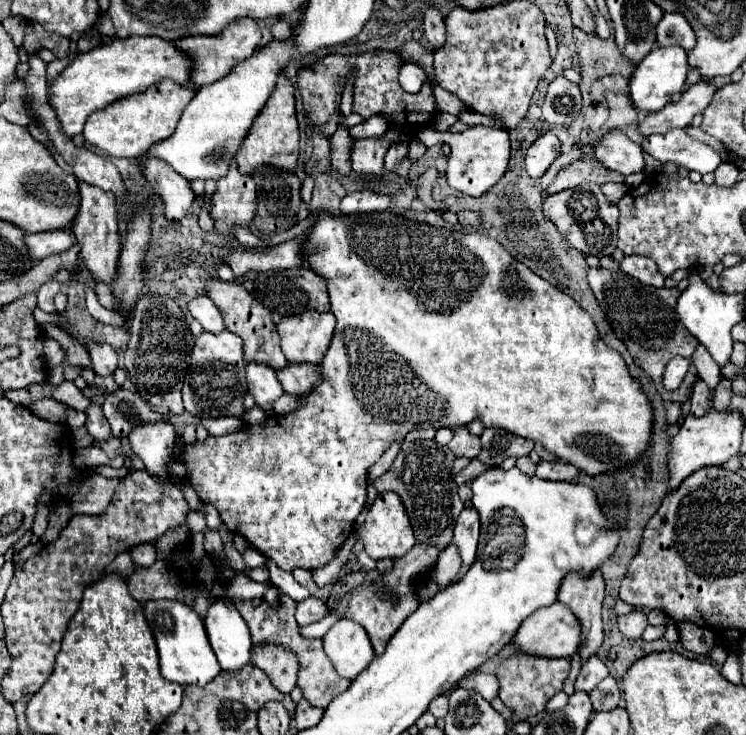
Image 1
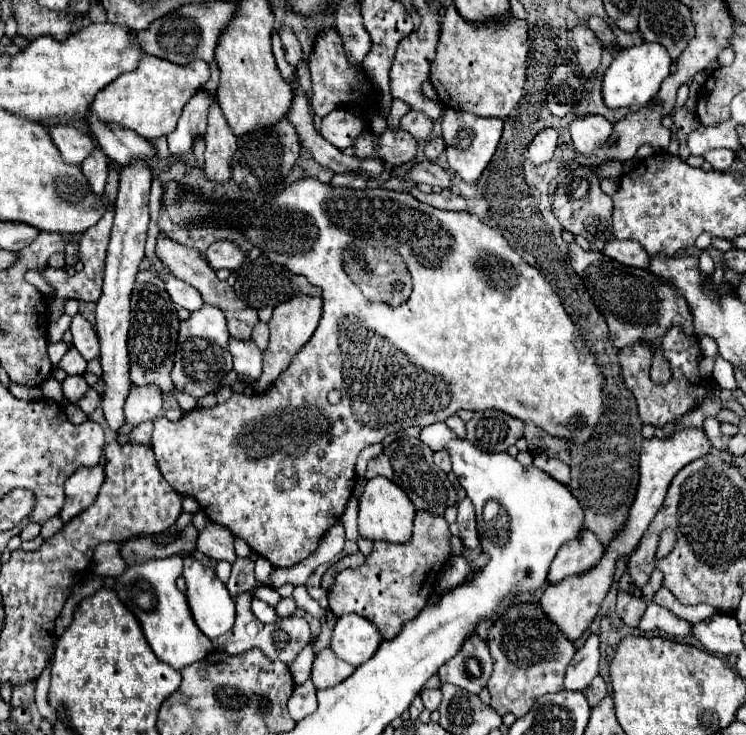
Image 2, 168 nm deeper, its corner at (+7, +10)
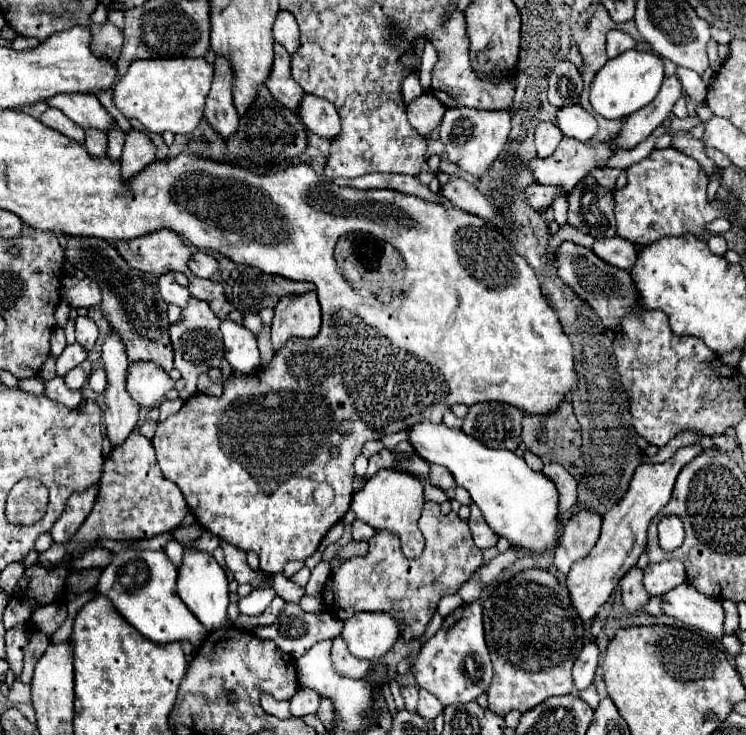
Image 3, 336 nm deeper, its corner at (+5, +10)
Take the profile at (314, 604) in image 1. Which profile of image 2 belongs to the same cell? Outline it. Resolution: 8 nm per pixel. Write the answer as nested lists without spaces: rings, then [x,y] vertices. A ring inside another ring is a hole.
[[[292,597],[280,599],[280,601],[278,601],[278,605],[274,607],[274,611],[276,611],[276,615],[278,615],[278,617],[290,617],[290,615],[294,615],[294,611],[296,611],[296,603],[294,603],[294,599],[292,599]]]

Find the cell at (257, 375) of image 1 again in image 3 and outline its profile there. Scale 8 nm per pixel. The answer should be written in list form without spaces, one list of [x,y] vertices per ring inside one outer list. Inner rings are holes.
[[[222,321],[220,331],[224,335],[224,355],[230,367],[240,373],[254,373],[260,365],[254,333],[244,325],[234,325],[230,321]]]

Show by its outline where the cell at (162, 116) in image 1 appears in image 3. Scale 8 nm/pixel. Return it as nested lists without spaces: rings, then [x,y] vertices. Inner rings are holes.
[[[138,59],[114,85],[112,101],[126,119],[136,119],[150,133],[190,133],[202,119],[214,67],[204,59]]]

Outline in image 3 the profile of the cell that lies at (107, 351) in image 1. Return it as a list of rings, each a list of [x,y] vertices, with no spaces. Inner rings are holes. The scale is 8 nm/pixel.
[[[78,317],[76,319],[76,341],[86,349],[92,351],[94,343],[98,339],[98,327],[90,317]]]

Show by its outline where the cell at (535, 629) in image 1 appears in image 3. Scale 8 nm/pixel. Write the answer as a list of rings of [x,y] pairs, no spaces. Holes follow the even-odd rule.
[[[694,443],[694,445],[686,445],[686,447],[678,449],[672,455],[672,459],[668,459],[664,463],[640,463],[638,465],[638,469],[632,477],[630,489],[626,491],[626,497],[618,505],[614,505],[614,509],[610,509],[610,513],[606,513],[606,517],[602,521],[602,535],[600,535],[598,543],[594,545],[590,555],[586,559],[574,563],[568,573],[568,579],[566,579],[568,595],[570,595],[570,601],[584,625],[594,621],[600,607],[608,601],[608,597],[618,587],[620,579],[636,565],[638,557],[642,555],[642,551],[646,547],[648,525],[670,501],[674,481],[676,481],[680,469],[702,451],[704,449]]]

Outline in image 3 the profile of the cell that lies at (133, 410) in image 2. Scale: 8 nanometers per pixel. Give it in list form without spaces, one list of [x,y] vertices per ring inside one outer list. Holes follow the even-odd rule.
[[[138,361],[138,365],[130,363],[126,387],[136,405],[152,409],[166,399],[170,389],[174,389],[174,381],[162,367],[150,361]]]

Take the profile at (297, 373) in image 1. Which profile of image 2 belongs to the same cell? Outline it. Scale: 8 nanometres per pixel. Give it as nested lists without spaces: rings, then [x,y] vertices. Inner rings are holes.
[[[258,321],[258,325],[254,325],[252,341],[258,345],[258,349],[262,349],[262,351],[266,349],[266,345],[268,345],[268,325],[266,323]]]

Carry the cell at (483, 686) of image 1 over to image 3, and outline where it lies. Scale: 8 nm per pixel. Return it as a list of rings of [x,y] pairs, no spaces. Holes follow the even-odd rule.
[[[480,603],[462,605],[444,617],[440,631],[420,649],[420,655],[414,661],[414,677],[418,685],[438,697],[442,705],[468,703],[488,691],[492,681],[492,663],[484,641]]]

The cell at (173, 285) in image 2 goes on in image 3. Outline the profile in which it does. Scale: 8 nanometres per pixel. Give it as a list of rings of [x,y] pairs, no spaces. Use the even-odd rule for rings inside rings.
[[[172,273],[160,275],[158,285],[160,285],[160,293],[162,293],[162,297],[164,297],[166,303],[174,303],[174,305],[178,305],[178,307],[186,307],[186,305],[188,305],[188,301],[190,301],[190,291],[188,291],[188,287],[178,285],[178,283],[174,281]]]

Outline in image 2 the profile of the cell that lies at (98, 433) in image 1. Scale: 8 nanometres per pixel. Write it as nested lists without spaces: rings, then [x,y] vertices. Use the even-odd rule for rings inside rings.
[[[68,375],[62,381],[62,391],[64,391],[64,397],[74,403],[74,401],[84,397],[84,393],[88,391],[88,383],[84,381],[82,375]]]

